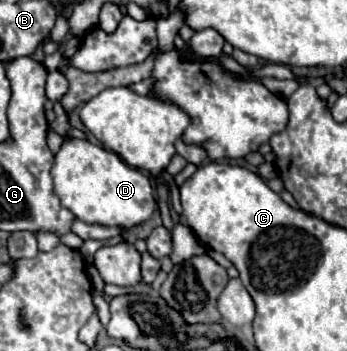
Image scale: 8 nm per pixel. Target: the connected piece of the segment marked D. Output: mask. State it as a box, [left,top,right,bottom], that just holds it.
[51,139,157,229]

